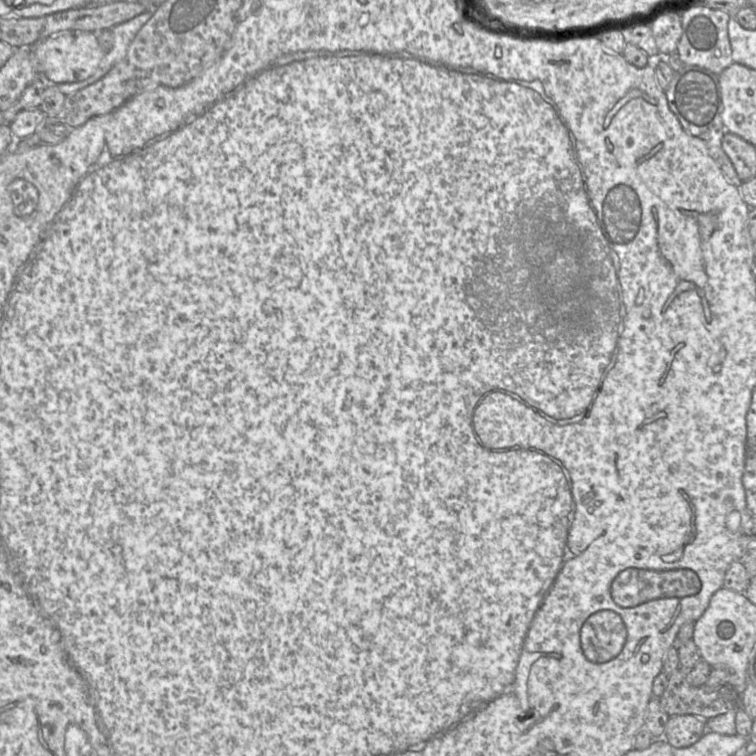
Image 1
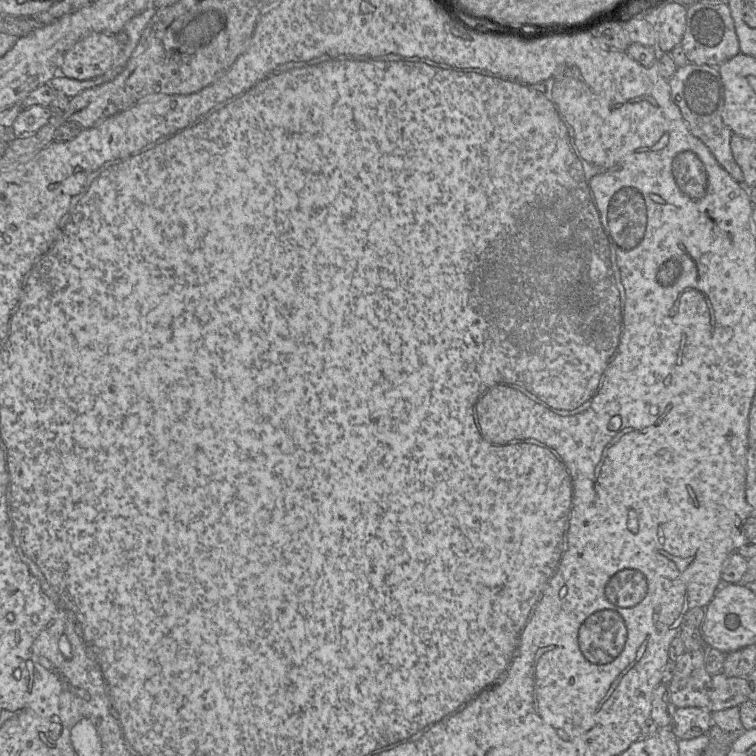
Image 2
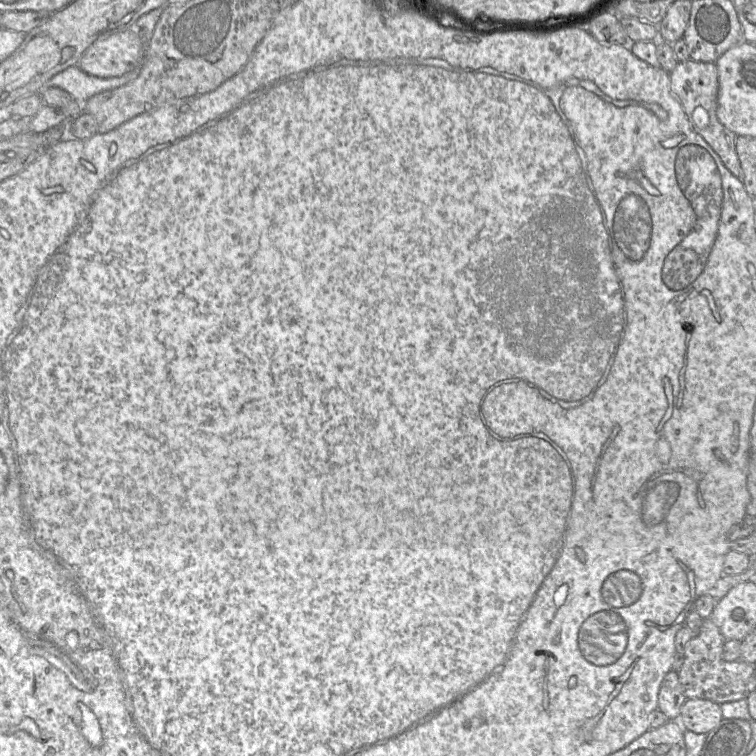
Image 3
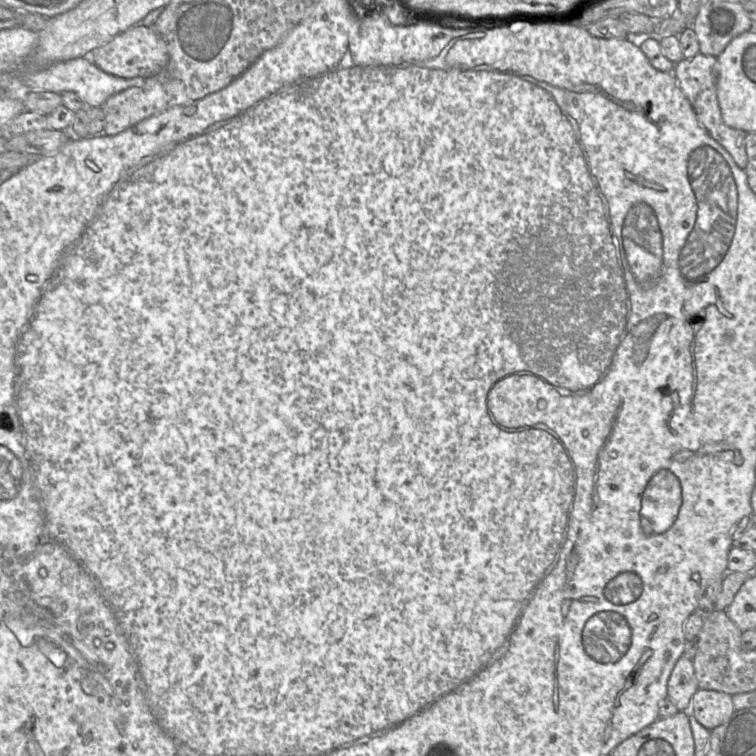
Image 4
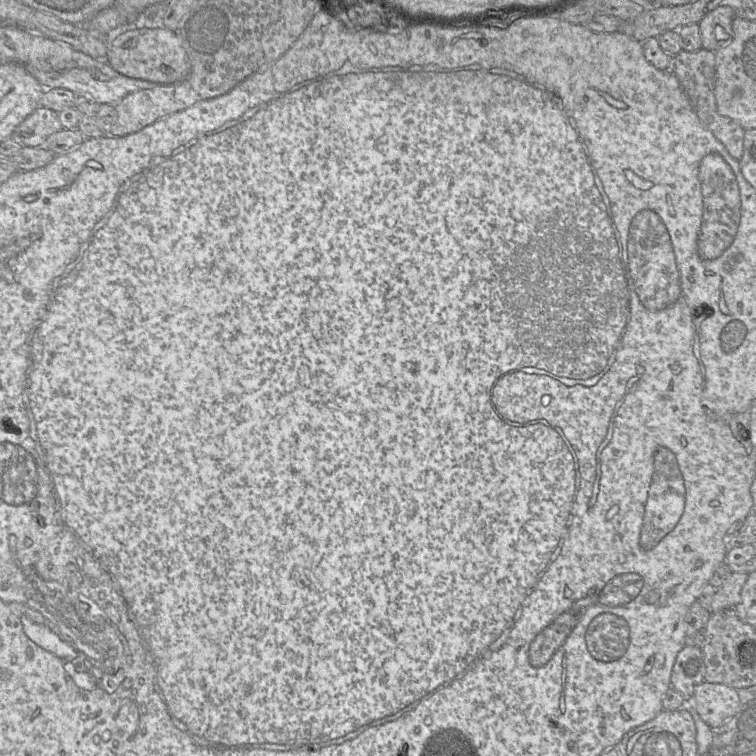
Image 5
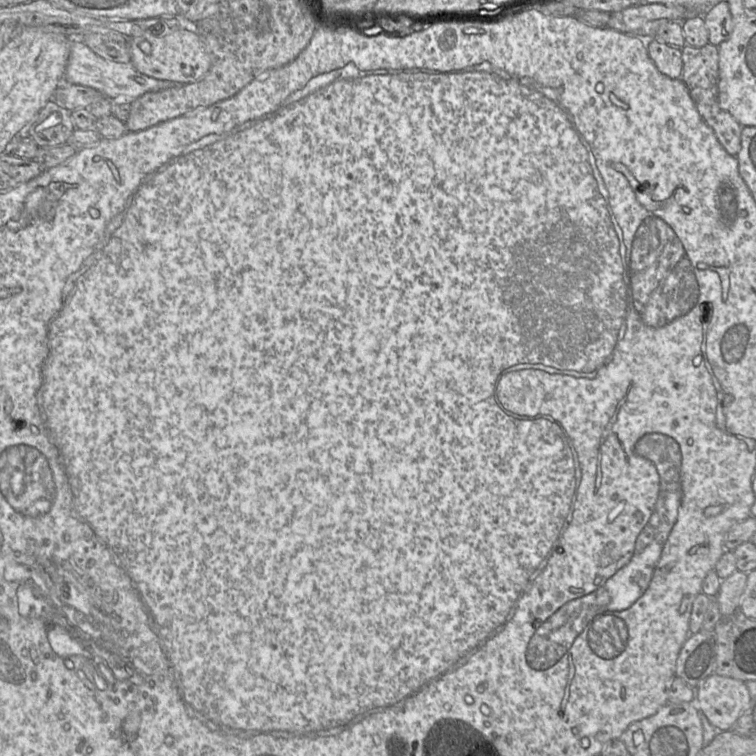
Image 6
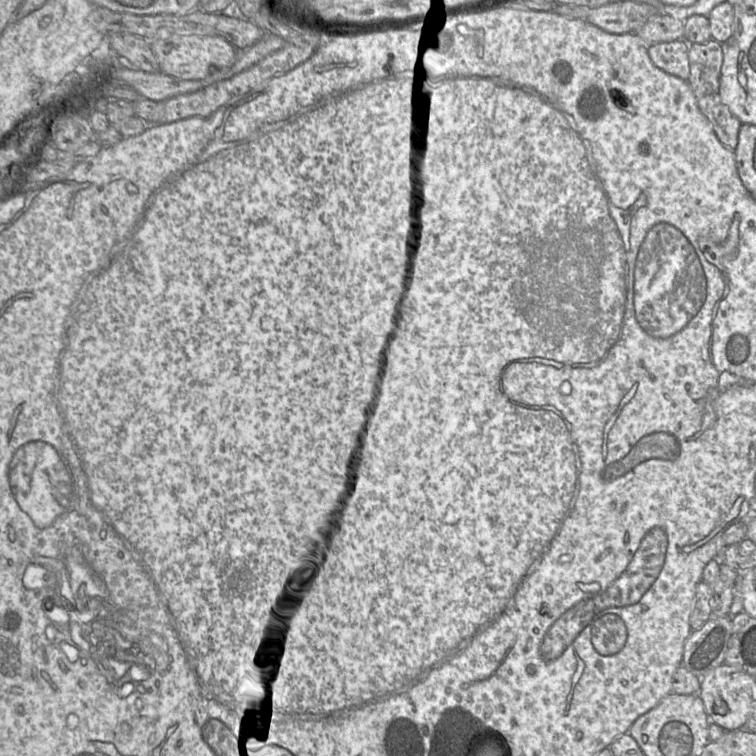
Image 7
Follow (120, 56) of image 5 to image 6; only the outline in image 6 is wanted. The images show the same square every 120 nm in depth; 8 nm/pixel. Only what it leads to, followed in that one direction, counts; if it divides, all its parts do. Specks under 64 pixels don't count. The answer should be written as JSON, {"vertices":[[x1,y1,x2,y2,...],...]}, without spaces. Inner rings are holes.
{"vertices":[[186,29,165,36,143,35,129,38,132,66,151,78,180,84,193,83,205,76,211,66,200,36]]}

